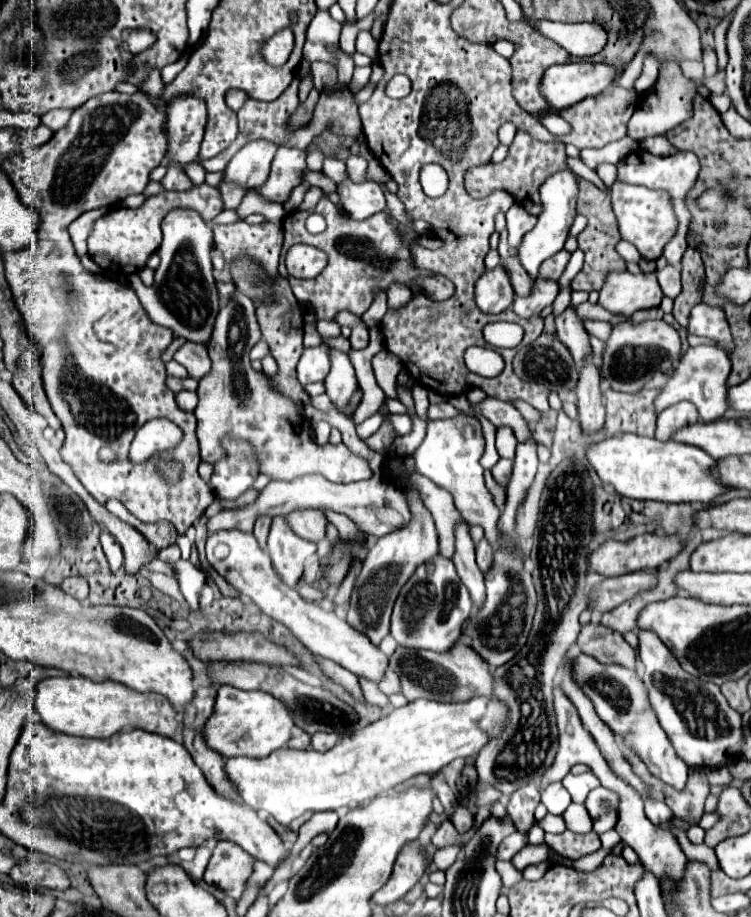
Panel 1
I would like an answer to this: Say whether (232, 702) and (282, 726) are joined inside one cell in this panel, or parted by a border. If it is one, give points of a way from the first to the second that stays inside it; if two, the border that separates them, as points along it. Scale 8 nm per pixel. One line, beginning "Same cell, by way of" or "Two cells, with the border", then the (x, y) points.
Same cell, by way of (233, 703), (246, 705)

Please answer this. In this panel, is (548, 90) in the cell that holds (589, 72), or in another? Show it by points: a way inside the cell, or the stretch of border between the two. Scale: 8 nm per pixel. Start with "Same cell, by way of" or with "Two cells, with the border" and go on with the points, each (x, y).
Same cell, by way of (590, 74)

